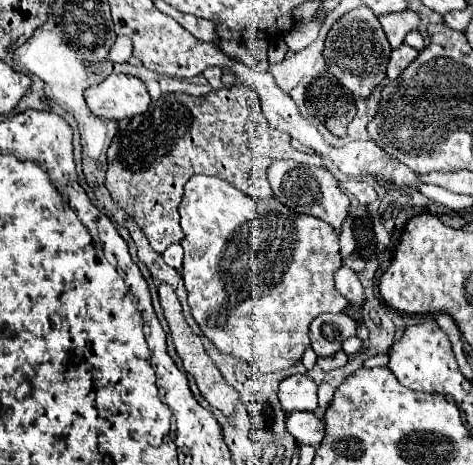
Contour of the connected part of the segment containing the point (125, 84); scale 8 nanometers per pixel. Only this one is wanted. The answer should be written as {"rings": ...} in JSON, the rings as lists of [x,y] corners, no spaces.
{"rings":[[[111,74],[99,86],[85,92],[87,106],[105,118],[131,118],[143,114],[149,106],[149,92],[145,84],[129,74]]]}

